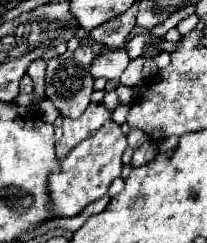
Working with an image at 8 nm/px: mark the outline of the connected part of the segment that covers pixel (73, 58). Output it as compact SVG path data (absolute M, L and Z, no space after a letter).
M82 45L74 51L66 51L64 55L56 55L48 61L46 97L56 105L56 109L62 115L76 119L88 107L90 95L92 95L92 83L94 83L94 79L90 75L90 63L94 61L94 57L96 57L94 49L90 45Z

